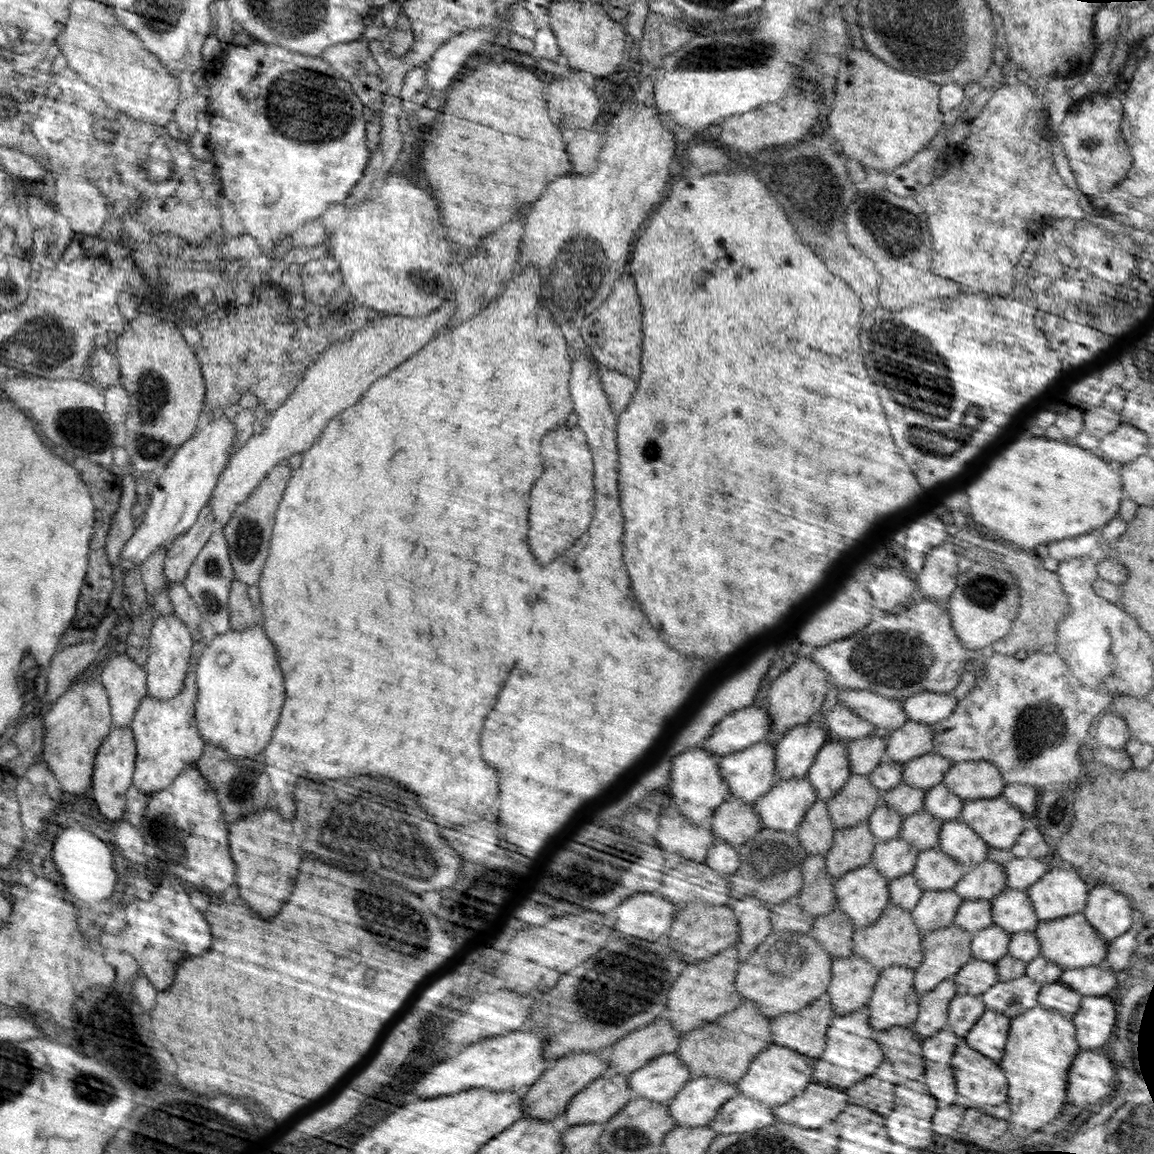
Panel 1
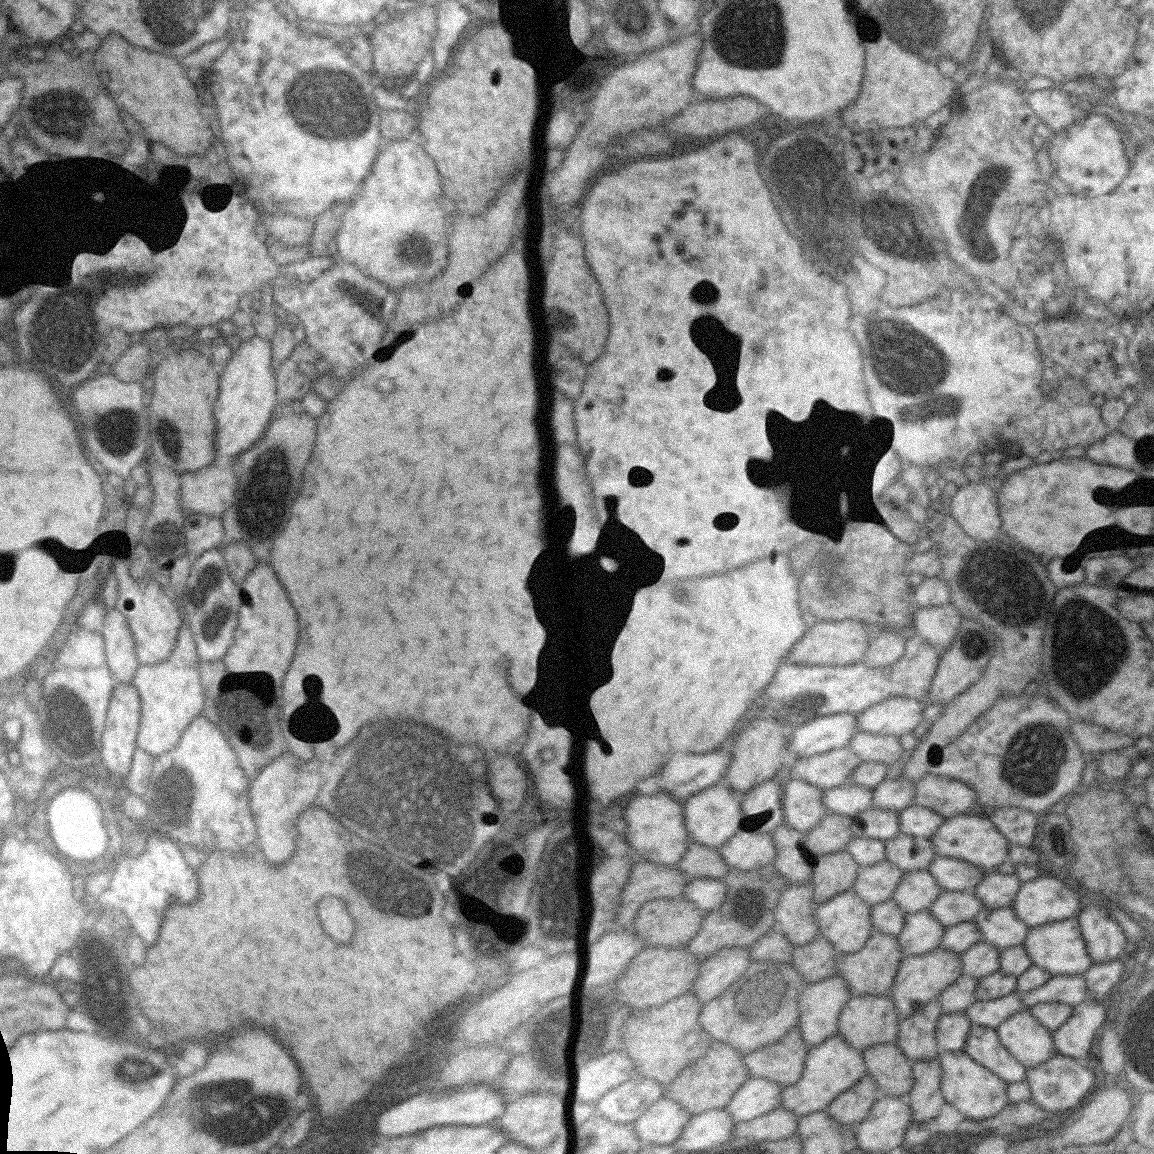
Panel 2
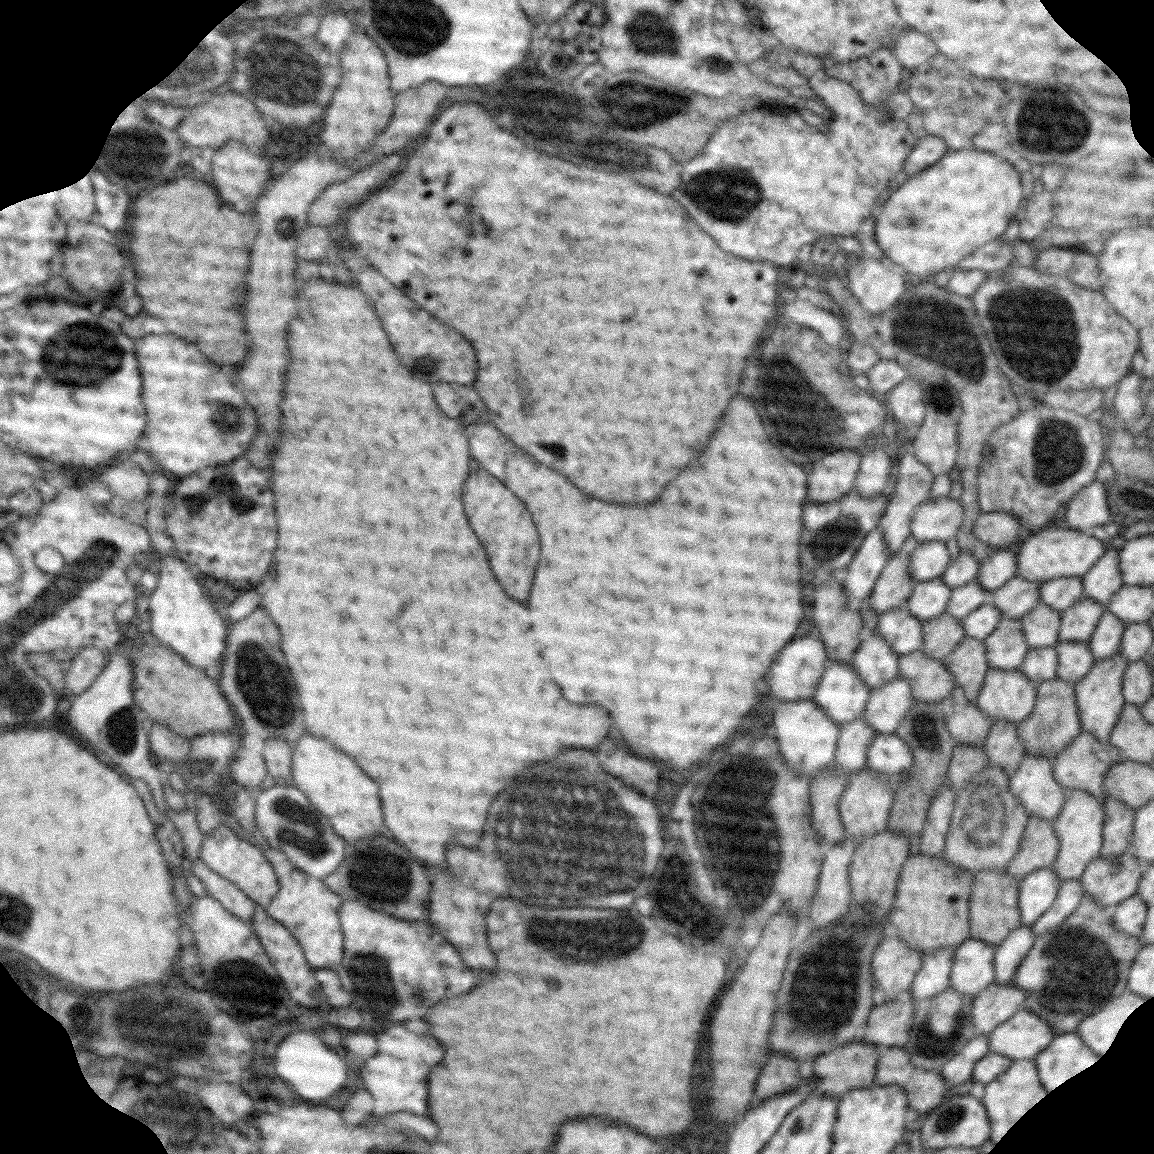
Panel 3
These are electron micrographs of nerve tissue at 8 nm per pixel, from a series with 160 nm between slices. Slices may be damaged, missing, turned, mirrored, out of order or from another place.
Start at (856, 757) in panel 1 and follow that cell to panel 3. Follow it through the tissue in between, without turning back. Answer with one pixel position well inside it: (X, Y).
(895, 587)

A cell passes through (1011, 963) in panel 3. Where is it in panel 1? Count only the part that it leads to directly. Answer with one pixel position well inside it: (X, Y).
(741, 1114)

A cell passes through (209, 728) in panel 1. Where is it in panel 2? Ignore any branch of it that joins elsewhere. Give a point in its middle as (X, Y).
(266, 640)

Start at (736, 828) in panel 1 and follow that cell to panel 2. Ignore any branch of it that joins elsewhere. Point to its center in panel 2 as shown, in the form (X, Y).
(701, 862)

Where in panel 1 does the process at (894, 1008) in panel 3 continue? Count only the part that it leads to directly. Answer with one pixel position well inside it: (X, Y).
(595, 1105)

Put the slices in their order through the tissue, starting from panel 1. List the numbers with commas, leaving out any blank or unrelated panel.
1, 2, 3

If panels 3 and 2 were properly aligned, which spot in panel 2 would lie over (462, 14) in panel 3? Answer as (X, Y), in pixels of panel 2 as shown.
(813, 58)

